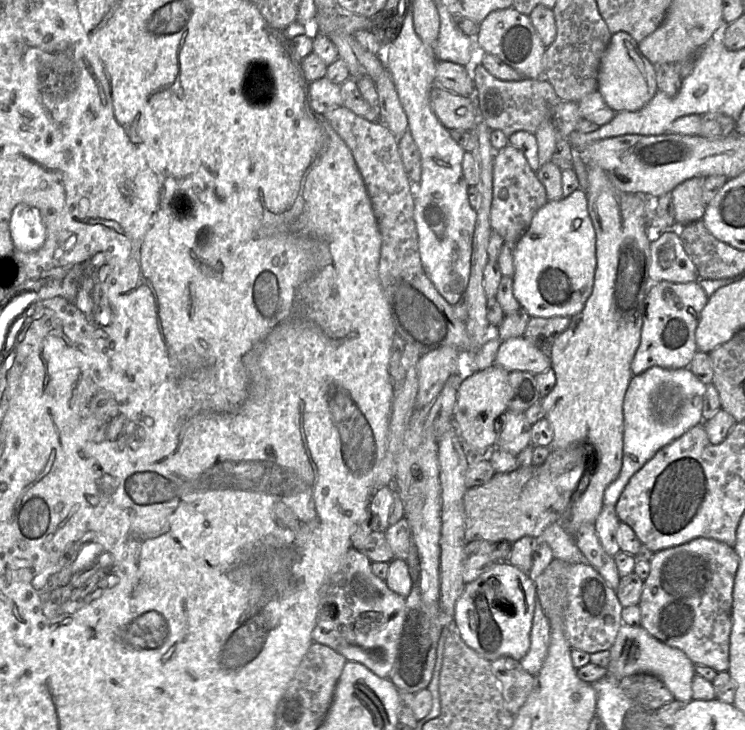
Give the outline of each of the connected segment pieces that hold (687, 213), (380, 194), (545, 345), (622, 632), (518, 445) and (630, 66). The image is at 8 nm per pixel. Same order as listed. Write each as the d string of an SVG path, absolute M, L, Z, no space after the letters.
M690 178L671 191L675 223L678 227L702 219L706 208L702 197L705 178Z
M344 106L329 110L323 115L349 147L369 195L382 239L378 276L390 308L396 333L405 342L414 344L420 356L442 346L452 346L461 351L470 351L465 321L459 320L455 316L453 305L449 304L436 290L422 266L414 219L415 185L411 183L404 169L398 138L380 121L370 122Z
M530 317L523 337L550 358L553 343L569 325L571 317Z
M621 625L615 642L610 648L610 661L607 671L607 675L618 682L633 674L653 674L664 682L676 700L682 703L693 700L692 681L696 674L695 665L683 651L659 641L642 626Z
M507 409L499 421L496 447L517 456L531 444L531 426L524 412Z
M628 33L612 34L601 60L597 91L615 112L641 110L658 91L655 66L640 52L638 43Z

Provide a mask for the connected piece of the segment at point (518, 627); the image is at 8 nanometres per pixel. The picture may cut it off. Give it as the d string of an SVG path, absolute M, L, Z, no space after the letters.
M495 561L475 580L465 584L456 601L454 622L463 641L492 662L500 657L521 660L530 648L536 587L529 574L509 561Z

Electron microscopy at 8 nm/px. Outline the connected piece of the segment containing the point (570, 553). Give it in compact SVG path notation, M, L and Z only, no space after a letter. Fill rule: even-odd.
M555 522L549 525L539 537L535 538L547 543L552 549L553 557L556 559L565 562L588 563L562 522Z

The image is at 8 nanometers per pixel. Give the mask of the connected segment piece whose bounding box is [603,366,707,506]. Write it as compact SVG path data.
M653 366L633 375L627 387L623 402L623 456L618 477L604 491L603 505L615 506L630 478L649 461L662 447L672 443L692 427L703 421L703 397L706 386L689 367L668 369Z

